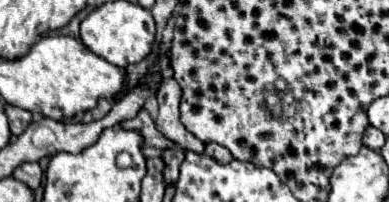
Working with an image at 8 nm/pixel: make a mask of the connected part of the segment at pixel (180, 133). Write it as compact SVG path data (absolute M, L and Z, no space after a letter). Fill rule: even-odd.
M167 78L161 82L157 90L157 102L159 102L159 112L155 118L157 130L165 134L169 140L175 144L183 146L185 150L193 150L197 154L203 154L205 144L195 138L179 120L179 102L181 102L181 90L175 78Z

